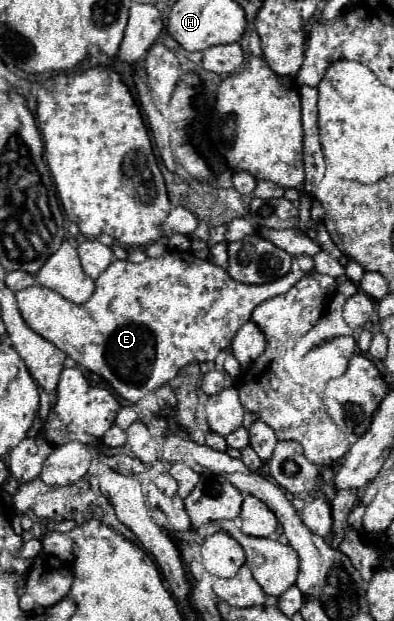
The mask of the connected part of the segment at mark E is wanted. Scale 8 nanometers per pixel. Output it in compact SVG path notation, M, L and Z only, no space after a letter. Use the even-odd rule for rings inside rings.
M170 250L162 256L146 258L140 264L114 260L94 280L96 290L84 304L74 304L62 298L58 292L38 284L16 292L16 300L26 324L34 332L66 352L72 360L76 360L78 366L96 372L102 380L108 382L112 392L136 404L158 386L168 384L184 366L202 362L212 364L218 352L230 346L236 330L250 320L250 314L258 304L288 292L306 274L308 272L298 268L270 284L242 284L232 280L220 264L208 258L196 258L192 254L184 254L182 250Z

